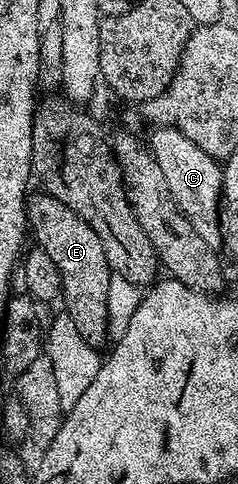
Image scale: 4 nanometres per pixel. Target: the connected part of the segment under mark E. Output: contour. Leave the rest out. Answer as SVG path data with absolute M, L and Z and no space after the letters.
M43 192L33 193L26 202L26 226L36 237L35 245L54 260L54 268L60 273L63 309L74 320L75 327L82 332L92 346L102 347L108 338L108 297L110 296L110 280L113 272L108 266L106 252L102 252L102 240L82 220L78 212L74 212L62 200L54 200L54 196Z

